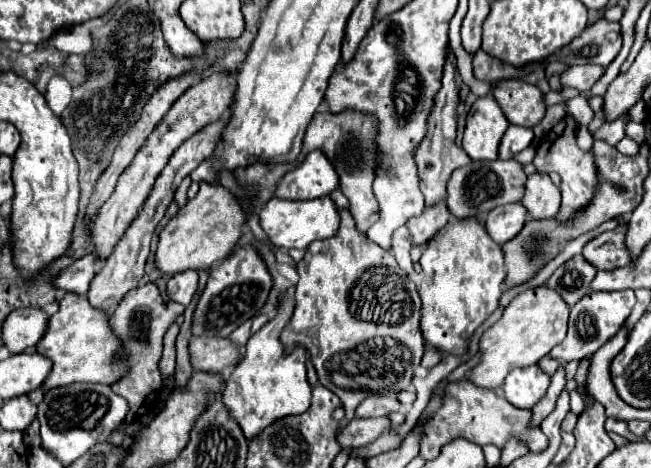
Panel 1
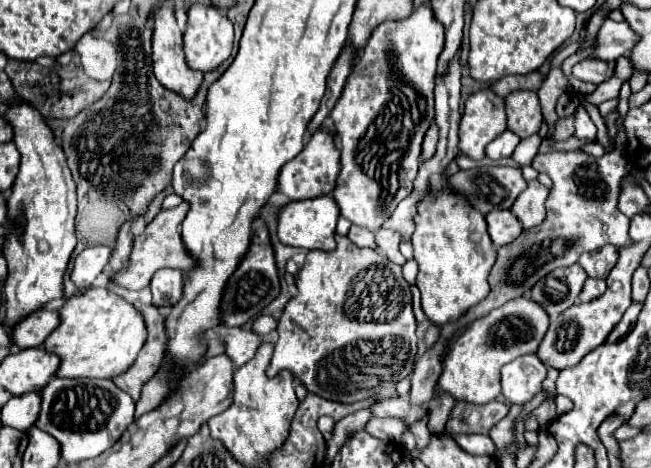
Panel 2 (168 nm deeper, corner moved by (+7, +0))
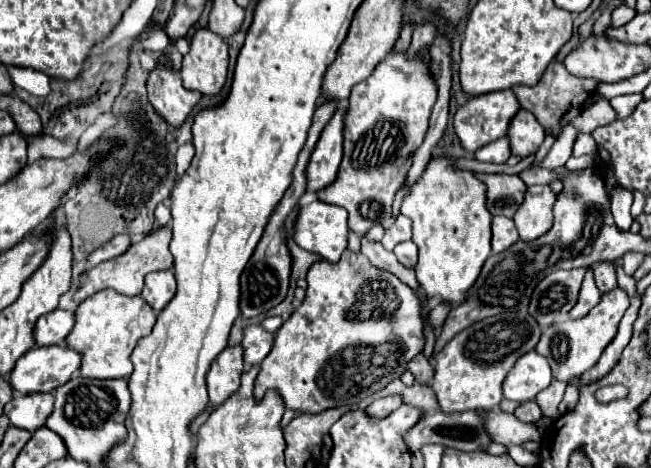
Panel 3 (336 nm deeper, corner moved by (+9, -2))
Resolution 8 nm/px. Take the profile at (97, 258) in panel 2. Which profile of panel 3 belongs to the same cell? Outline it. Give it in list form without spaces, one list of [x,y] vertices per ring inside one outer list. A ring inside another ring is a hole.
[[[117,235],[117,237],[113,237],[107,245],[99,247],[95,253],[89,255],[89,267],[95,267],[95,265],[99,265],[103,261],[109,261],[109,259],[115,259],[115,257],[123,255],[131,247],[131,243],[133,241],[131,241],[129,235]]]

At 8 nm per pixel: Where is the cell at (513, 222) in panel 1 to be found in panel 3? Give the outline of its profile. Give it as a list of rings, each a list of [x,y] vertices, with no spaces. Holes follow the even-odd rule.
[[[503,215],[493,217],[493,241],[491,241],[493,253],[503,253],[503,249],[509,249],[517,241],[519,241],[519,233],[515,229],[513,219]]]

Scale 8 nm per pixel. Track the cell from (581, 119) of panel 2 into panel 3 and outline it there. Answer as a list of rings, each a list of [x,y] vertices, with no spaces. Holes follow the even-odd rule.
[[[579,135],[577,141],[575,141],[575,147],[573,147],[573,155],[575,157],[581,157],[581,155],[587,155],[587,153],[595,153],[597,151],[597,143],[591,135]]]

